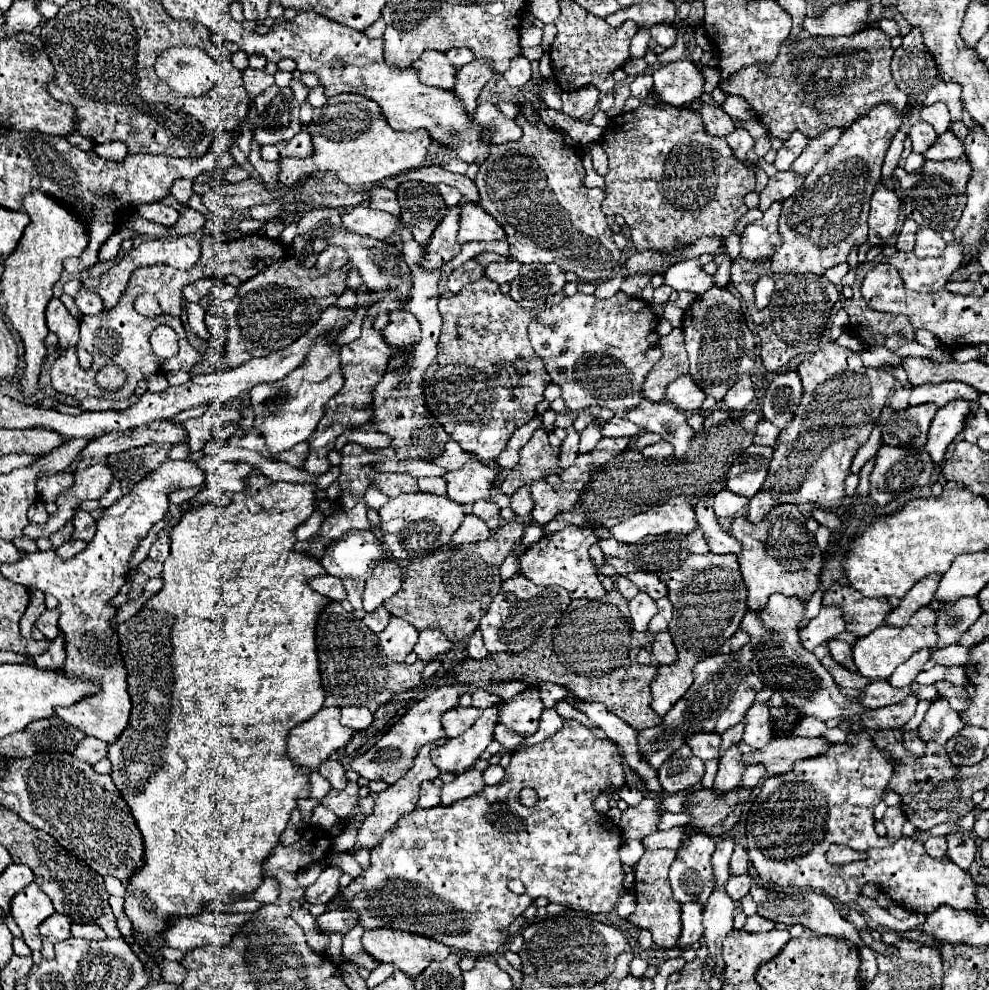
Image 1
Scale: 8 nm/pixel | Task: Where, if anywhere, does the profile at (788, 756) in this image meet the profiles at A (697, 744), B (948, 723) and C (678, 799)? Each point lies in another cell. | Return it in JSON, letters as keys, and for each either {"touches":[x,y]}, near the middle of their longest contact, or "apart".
{"A":"apart","B":"apart","C":"apart"}

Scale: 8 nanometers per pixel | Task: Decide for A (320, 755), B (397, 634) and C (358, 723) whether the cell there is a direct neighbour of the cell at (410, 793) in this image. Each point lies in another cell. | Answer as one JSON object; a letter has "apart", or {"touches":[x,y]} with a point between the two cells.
{"A":"apart","B":"apart","C":"apart"}

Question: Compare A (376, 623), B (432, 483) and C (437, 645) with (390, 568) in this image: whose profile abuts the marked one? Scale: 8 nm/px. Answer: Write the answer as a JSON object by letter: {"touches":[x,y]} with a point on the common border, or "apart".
{"A":{"touches":[375,609]},"B":"apart","C":"apart"}

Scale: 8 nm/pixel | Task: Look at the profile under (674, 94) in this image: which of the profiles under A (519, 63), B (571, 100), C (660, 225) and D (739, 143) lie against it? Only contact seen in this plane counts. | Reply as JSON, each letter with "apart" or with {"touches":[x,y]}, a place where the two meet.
{"A":"apart","B":"apart","C":{"touches":[669,103]},"D":"apart"}

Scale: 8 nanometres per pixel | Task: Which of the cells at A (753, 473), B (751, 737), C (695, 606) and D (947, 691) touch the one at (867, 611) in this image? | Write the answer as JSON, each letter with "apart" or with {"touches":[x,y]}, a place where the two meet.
{"A":"apart","B":"apart","C":"apart","D":"apart"}

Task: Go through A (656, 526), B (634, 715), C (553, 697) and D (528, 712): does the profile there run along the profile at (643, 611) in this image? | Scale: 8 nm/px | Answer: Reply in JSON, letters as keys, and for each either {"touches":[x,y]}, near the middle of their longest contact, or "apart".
{"A":"apart","B":{"touches":[629,614]},"C":"apart","D":"apart"}

